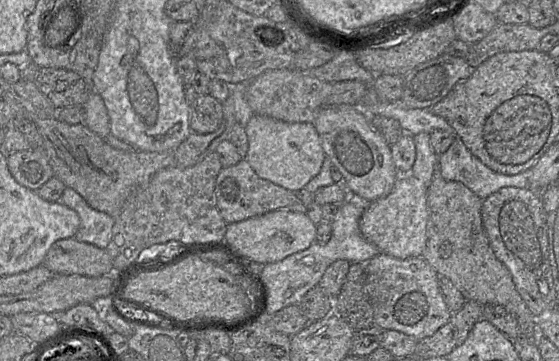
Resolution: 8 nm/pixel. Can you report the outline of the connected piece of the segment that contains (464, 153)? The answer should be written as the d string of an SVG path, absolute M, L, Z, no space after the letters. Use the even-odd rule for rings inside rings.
M459 137L438 157L442 178L464 184L480 199L485 199L503 187L528 187L529 170L516 175L497 173L474 156Z

